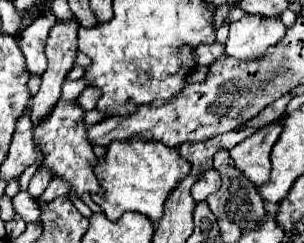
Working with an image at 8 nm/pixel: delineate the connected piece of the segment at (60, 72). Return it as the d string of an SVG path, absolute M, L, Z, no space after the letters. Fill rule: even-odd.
M77 19L57 21L49 33L49 41L45 47L47 53L47 71L43 73L43 83L39 93L33 97L31 119L33 123L55 105L61 97L61 85L65 83L67 73L75 63L77 53L77 31L81 23Z

